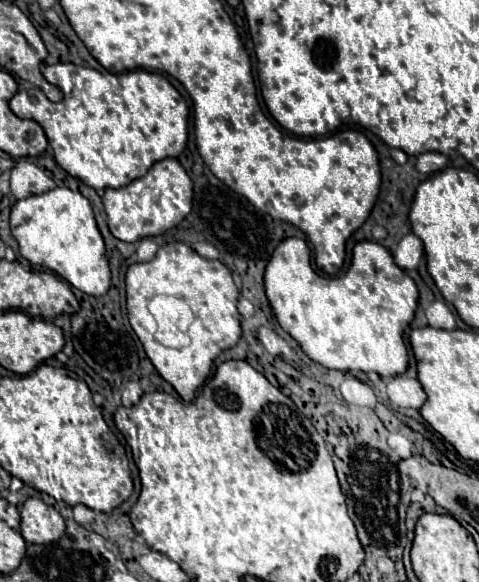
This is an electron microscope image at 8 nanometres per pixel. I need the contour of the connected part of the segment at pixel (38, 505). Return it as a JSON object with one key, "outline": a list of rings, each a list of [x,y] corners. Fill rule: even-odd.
{"outline":[[[29,498],[21,510],[21,534],[31,544],[51,544],[65,534],[65,522],[53,506]]]}

